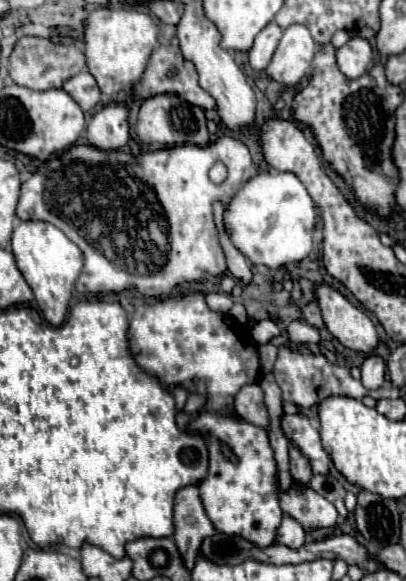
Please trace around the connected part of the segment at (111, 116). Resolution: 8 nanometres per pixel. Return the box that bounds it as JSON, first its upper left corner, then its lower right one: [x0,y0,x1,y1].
[87,102,129,150]

